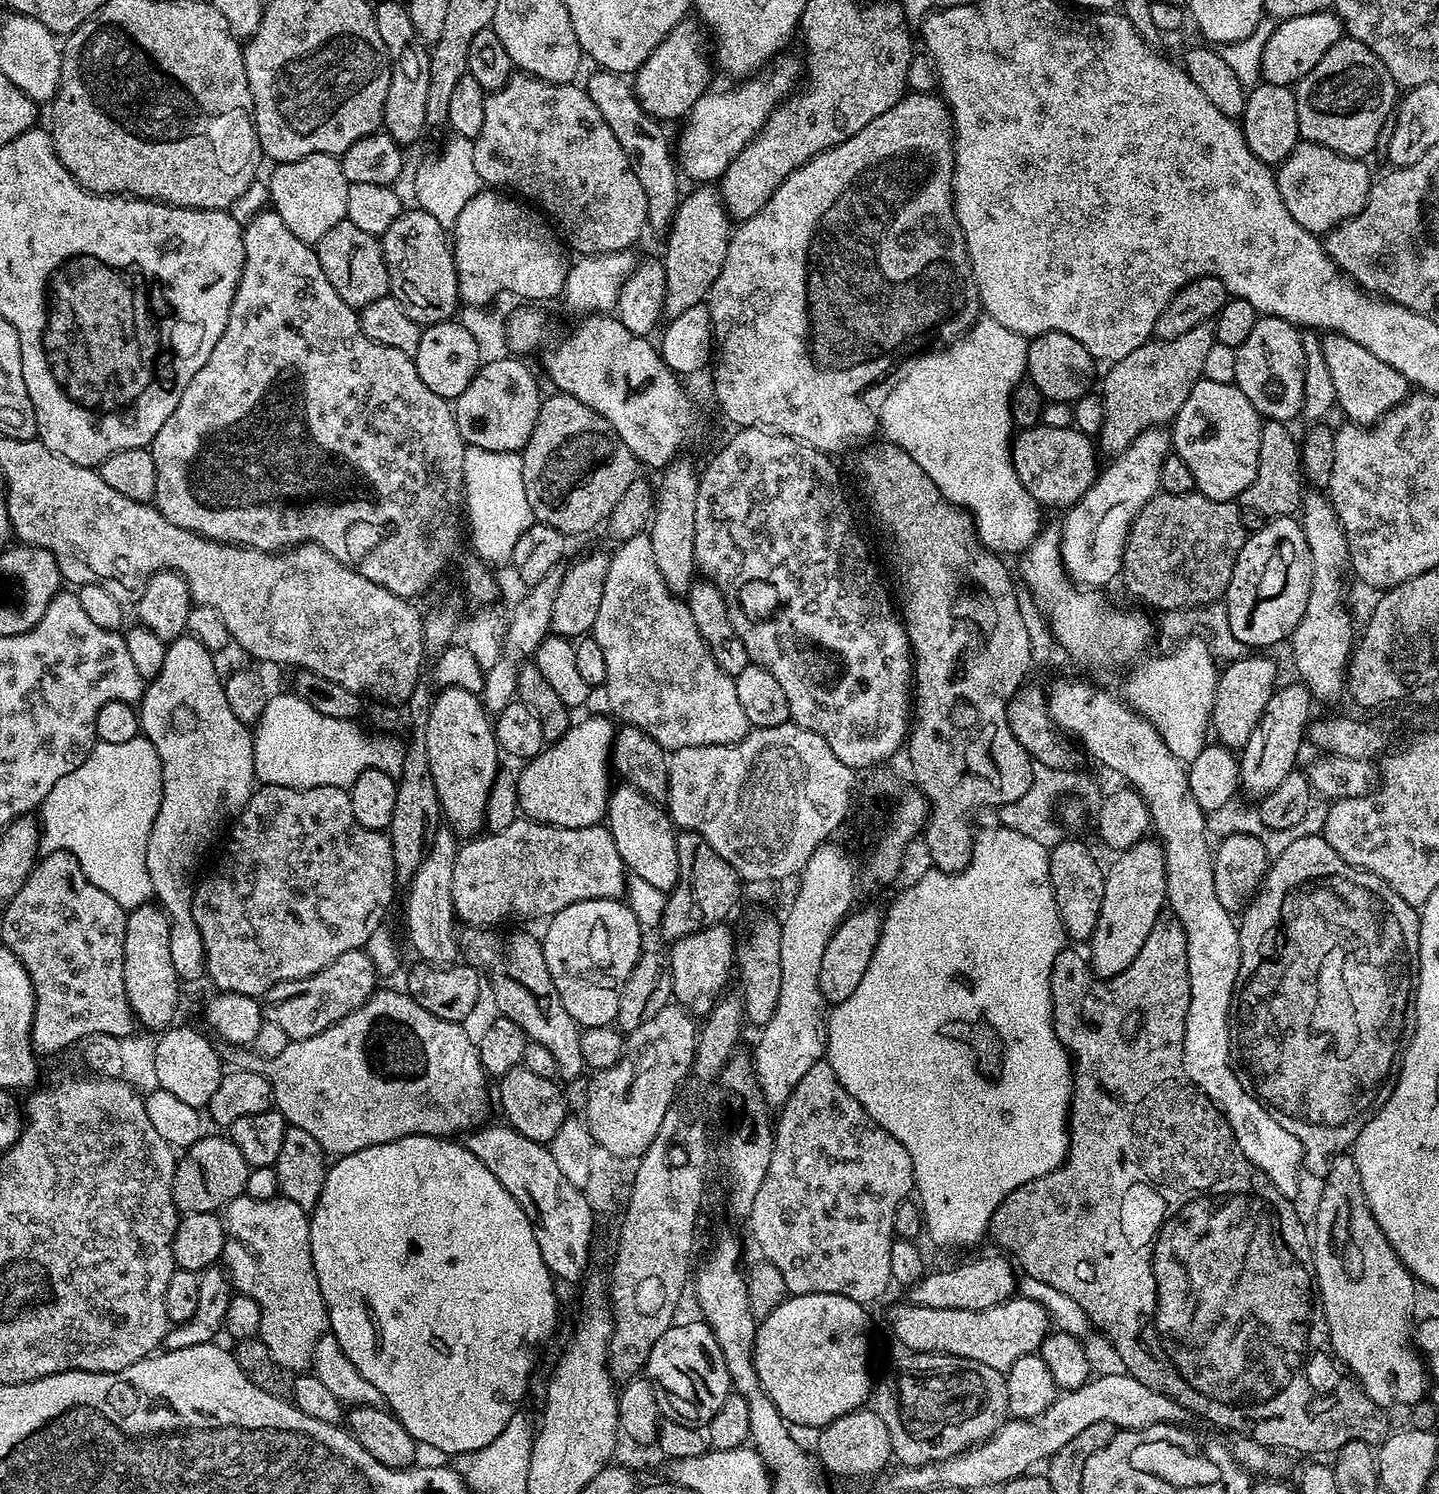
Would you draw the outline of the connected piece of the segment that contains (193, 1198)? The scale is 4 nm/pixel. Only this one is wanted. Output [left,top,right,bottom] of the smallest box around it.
[172,1135,250,1212]

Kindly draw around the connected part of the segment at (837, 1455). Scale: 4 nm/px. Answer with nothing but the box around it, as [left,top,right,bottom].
[814,1407,893,1476]

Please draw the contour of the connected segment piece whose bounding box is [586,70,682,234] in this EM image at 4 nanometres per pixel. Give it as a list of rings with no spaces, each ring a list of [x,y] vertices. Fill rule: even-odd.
[[[596,70],[588,84],[586,83],[586,91],[590,102],[594,102],[602,118],[606,118],[606,126],[614,130],[614,138],[618,138],[618,146],[622,146],[630,162],[630,170],[638,174],[638,183],[642,185],[648,203],[648,228],[664,234],[671,229],[672,220],[676,217],[676,207],[682,199],[680,184],[676,181],[678,164],[674,159],[674,148],[668,145],[665,125],[646,114],[646,110],[642,110],[635,87],[624,80],[627,79],[619,72]]]

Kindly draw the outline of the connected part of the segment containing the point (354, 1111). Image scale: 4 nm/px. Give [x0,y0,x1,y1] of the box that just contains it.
[235,990,490,1158]

